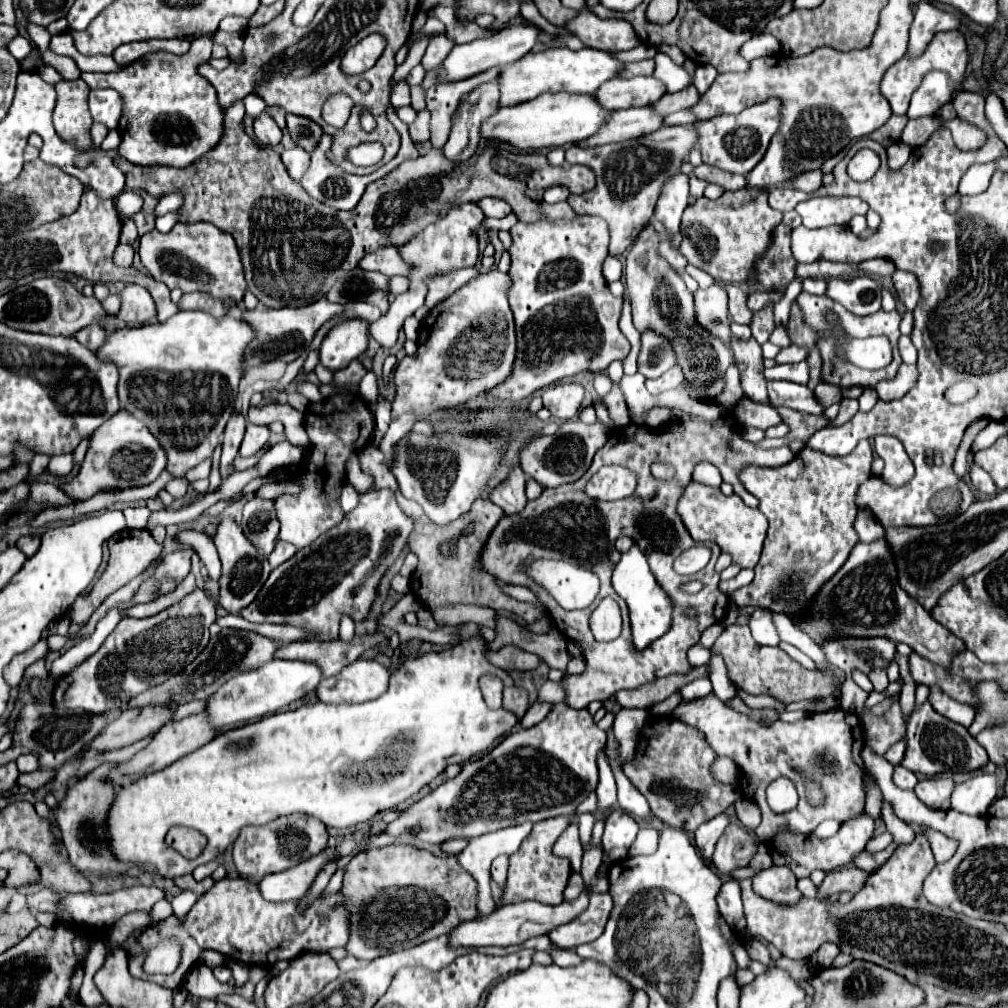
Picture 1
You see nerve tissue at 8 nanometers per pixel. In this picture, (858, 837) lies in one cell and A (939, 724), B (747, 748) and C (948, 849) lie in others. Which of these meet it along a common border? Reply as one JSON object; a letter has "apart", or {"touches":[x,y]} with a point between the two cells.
{"A":"apart","B":{"touches":[791,832]},"C":"apart"}

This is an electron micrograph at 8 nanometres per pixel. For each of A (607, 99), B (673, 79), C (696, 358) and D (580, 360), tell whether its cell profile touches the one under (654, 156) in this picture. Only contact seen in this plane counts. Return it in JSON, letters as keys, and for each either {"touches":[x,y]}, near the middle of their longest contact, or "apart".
{"A":"apart","B":"apart","C":{"touches":[637,236]},"D":{"touches":[606,225]}}

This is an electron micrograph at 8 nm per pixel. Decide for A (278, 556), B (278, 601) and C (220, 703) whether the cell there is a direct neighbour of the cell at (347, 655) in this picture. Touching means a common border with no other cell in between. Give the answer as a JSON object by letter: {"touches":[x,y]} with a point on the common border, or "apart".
{"A":"apart","B":{"touches":[323,640]},"C":{"touches":[303,660]}}

